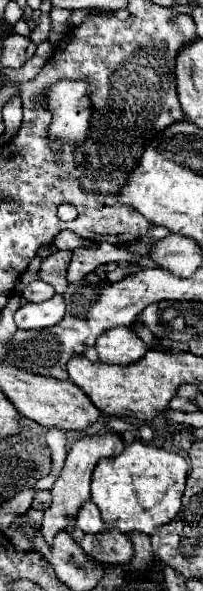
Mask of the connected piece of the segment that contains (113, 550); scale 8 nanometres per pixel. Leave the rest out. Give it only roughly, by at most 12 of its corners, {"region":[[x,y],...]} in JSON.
{"region":[[118,531],[98,537],[84,535],[80,547],[88,557],[130,563],[130,537]]}

